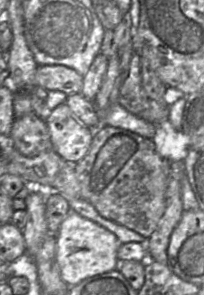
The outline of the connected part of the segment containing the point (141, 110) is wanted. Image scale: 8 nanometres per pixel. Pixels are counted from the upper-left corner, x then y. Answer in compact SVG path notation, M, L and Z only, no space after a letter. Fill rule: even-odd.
M136 53L132 55L128 76L120 87L118 103L130 113L154 125L168 120L170 106L150 100L143 90L140 56Z

